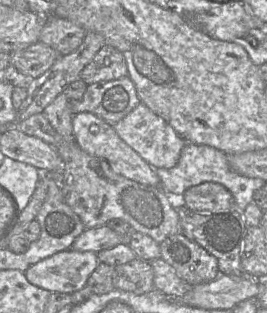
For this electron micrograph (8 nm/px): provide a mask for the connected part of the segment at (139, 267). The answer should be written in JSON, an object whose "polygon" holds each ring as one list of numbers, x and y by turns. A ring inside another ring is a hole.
{"polygon":[[136,258,114,267,113,285,115,289,138,295,150,292,154,289,154,271,151,262]]}

